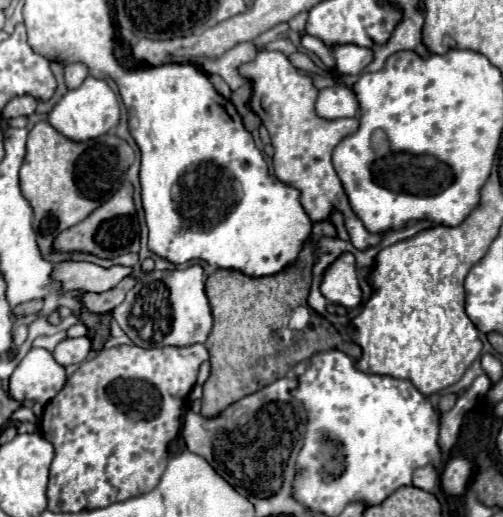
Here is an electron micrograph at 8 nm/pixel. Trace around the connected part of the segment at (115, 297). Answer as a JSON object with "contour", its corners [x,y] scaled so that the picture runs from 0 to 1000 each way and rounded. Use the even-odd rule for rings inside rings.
{"contour":[[[250,536],[239,544],[227,559],[207,563],[207,567],[163,567],[163,582],[179,605],[219,605],[227,594],[235,594],[250,567],[270,551],[266,536]]]}

